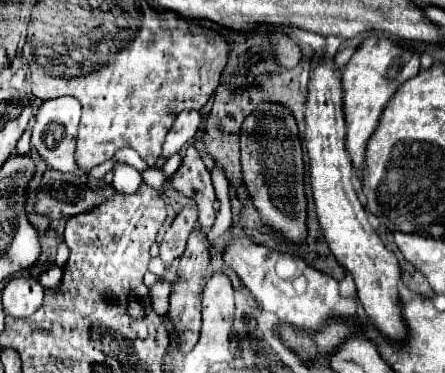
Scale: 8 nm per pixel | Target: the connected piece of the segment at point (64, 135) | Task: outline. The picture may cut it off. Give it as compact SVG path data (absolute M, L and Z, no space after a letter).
M61 96L61 98L47 100L37 110L35 126L33 126L33 134L31 134L31 144L43 156L43 160L47 162L47 166L51 170L69 172L69 174L77 174L77 176L81 176L85 172L75 162L75 140L77 140L79 116L81 116L81 104L73 96Z

